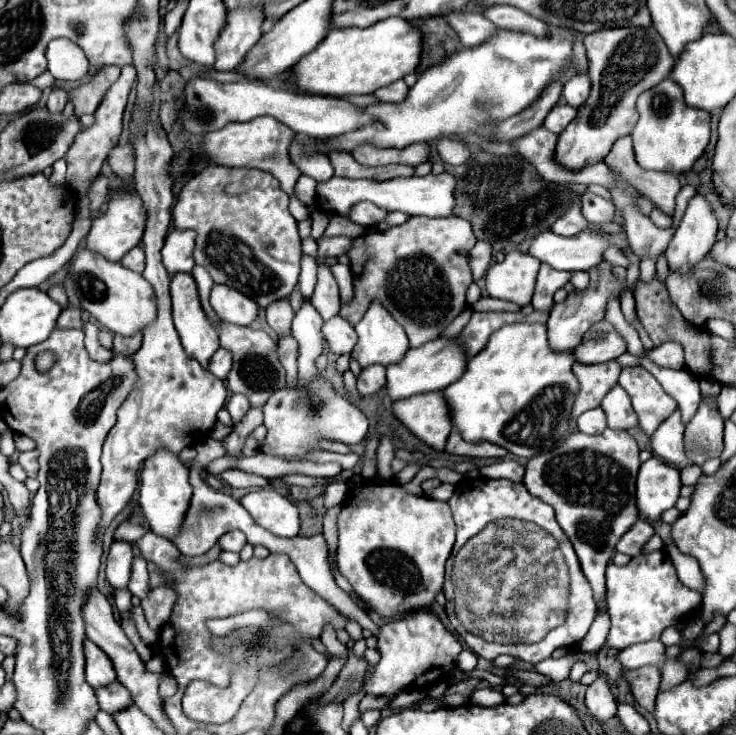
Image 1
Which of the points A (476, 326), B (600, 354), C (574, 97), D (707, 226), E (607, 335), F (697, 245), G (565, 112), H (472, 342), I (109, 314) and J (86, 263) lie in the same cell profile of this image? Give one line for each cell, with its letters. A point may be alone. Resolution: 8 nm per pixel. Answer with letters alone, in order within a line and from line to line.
A H
B E
C
D F
G
I J

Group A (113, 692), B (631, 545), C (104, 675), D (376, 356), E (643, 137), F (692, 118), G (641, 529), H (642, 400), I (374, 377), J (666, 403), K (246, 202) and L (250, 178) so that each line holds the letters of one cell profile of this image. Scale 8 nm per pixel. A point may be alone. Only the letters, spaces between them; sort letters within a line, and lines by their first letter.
A
B G
C
D
E F
H J
I
K L

